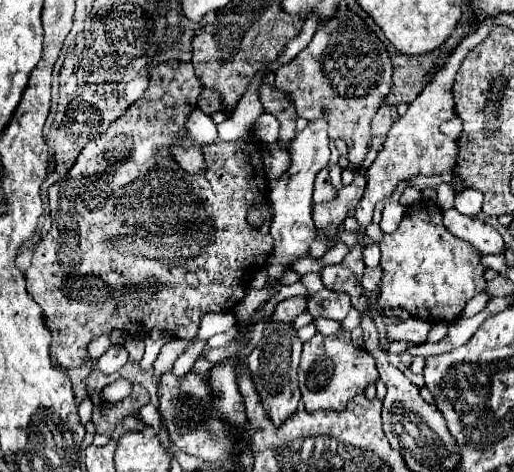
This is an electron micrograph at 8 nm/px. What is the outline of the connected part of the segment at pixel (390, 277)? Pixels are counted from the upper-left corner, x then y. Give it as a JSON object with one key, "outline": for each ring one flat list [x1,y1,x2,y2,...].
{"outline":[[423,200,421,204,407,208,405,218,393,234,383,236,383,242,379,244,383,280,381,296,377,300,381,310,403,308,411,316,431,324,451,322,459,318,467,300,483,292,485,266,479,262,481,254,465,240,449,234,443,228,439,212,439,204]]}

